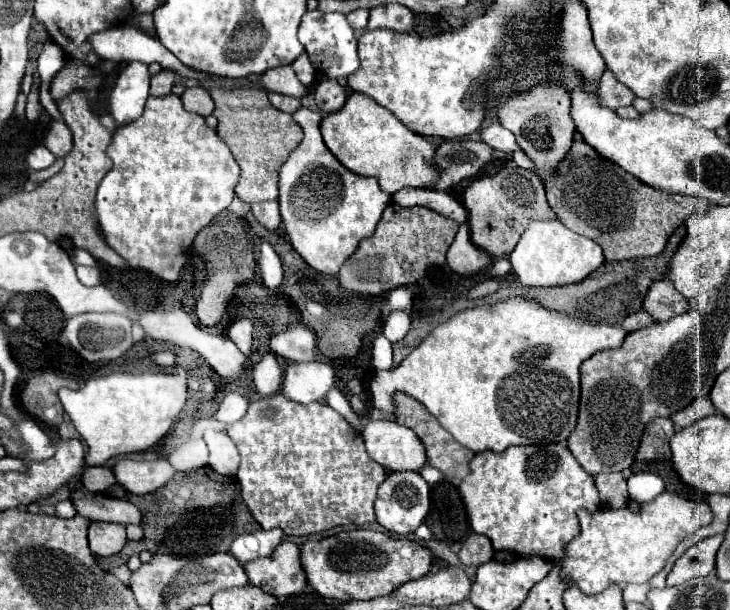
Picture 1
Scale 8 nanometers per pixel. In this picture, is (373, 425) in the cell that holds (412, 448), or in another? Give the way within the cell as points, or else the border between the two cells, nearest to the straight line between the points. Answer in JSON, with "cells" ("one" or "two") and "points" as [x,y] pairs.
{"cells":"one","points":[[406,438]]}

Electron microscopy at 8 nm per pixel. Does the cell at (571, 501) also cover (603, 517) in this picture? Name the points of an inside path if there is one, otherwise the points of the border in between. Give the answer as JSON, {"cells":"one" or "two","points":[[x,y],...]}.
{"cells":"two","points":[[562,558],[564,548],[580,531],[577,511],[579,509],[586,509],[590,512],[595,512],[598,508],[601,508],[601,505]]}

